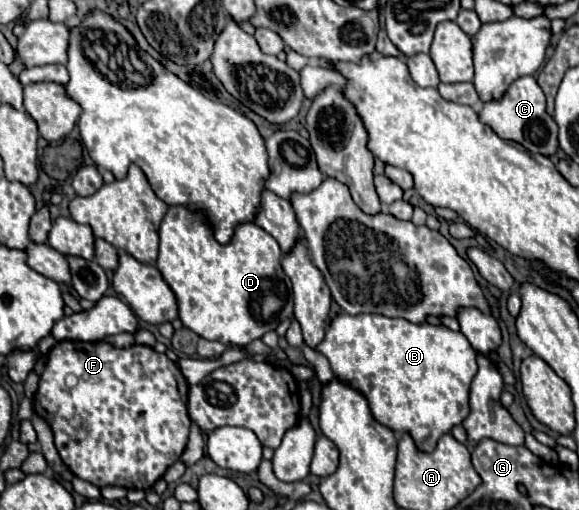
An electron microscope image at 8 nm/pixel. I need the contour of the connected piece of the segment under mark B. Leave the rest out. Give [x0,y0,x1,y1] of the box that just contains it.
[315,313,477,451]

